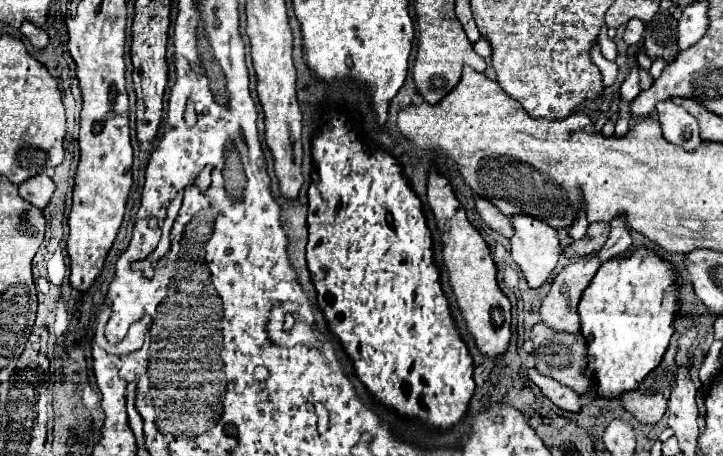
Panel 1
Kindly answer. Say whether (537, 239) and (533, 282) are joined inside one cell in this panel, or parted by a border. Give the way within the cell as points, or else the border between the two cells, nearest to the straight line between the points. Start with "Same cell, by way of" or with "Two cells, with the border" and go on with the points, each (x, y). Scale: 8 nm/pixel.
Same cell, by way of (539, 261)

